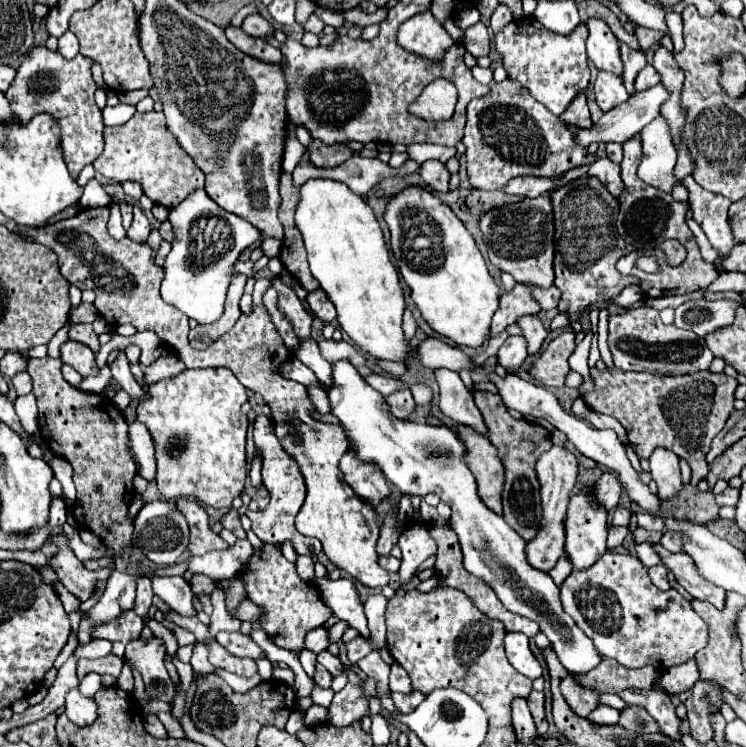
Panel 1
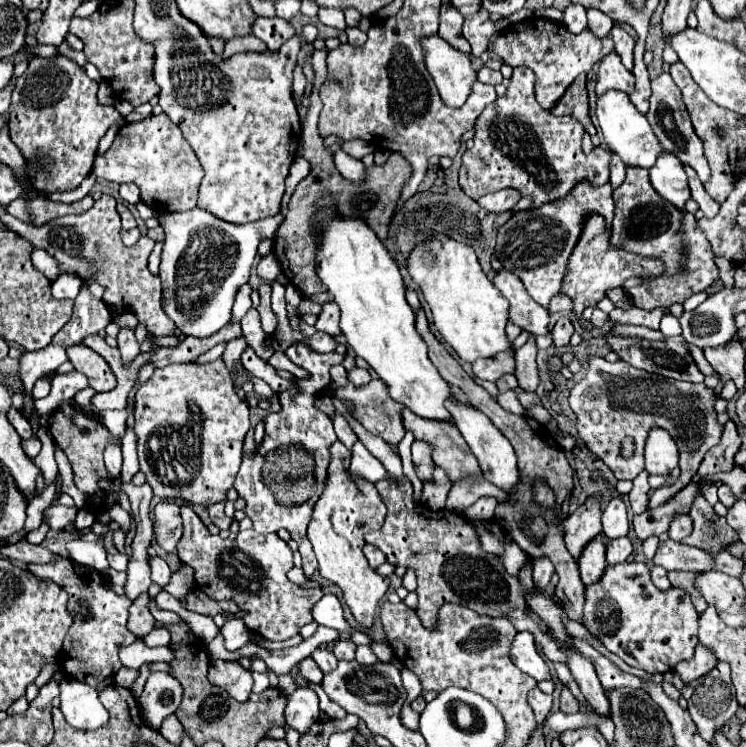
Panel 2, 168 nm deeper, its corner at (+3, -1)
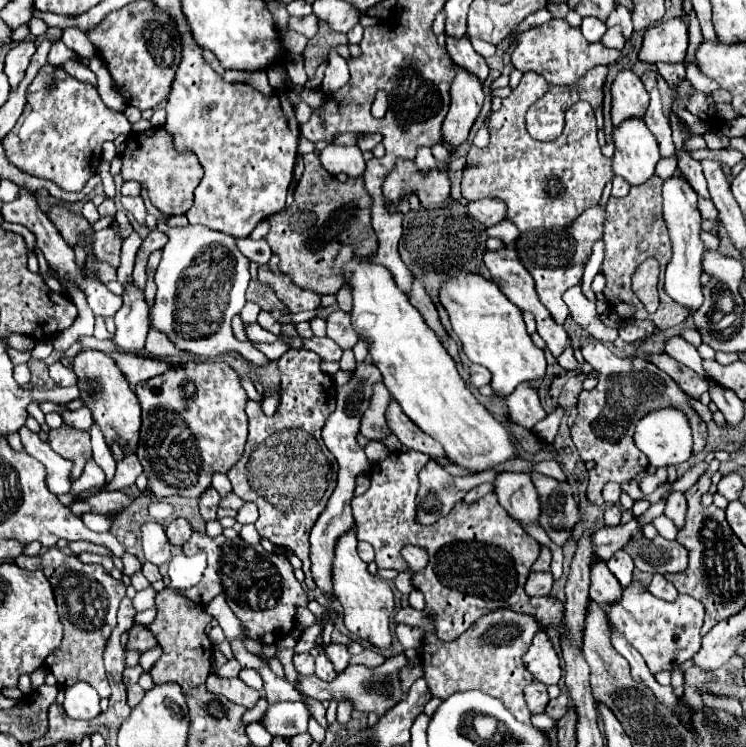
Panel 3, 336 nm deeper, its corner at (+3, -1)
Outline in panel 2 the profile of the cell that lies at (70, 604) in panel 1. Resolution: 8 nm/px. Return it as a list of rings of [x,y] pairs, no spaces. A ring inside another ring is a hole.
[[[59,556],[55,564],[33,564],[33,574],[43,580],[53,580],[69,594],[67,610],[73,616],[73,626],[67,632],[63,656],[59,658],[63,672],[91,686],[97,686],[105,678],[111,678],[121,668],[119,650],[137,640],[135,634],[127,630],[127,610],[131,606],[131,600],[119,596],[101,576],[101,572],[75,564],[65,556]]]

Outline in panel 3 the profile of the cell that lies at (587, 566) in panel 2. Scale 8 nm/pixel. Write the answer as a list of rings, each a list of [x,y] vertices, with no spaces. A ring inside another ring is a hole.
[[[595,562],[595,566],[591,566],[589,594],[591,600],[601,606],[609,606],[611,602],[617,602],[621,598],[621,586],[619,582],[615,582],[615,576],[609,572],[605,562]]]

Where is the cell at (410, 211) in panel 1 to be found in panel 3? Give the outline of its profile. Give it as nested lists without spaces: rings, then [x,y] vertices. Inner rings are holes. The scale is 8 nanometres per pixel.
[[[459,272],[451,282],[443,284],[439,298],[449,312],[453,332],[459,336],[467,358],[491,370],[491,388],[497,398],[503,400],[523,382],[535,390],[539,388],[547,368],[543,350],[537,348],[527,334],[521,310],[507,300],[495,282],[485,280],[479,274]]]

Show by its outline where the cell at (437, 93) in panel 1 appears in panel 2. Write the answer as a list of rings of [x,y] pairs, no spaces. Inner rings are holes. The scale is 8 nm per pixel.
[[[439,34],[421,38],[421,46],[427,72],[433,76],[443,104],[451,108],[463,106],[471,92],[471,84],[475,82],[475,70],[471,68],[469,56],[453,48]]]

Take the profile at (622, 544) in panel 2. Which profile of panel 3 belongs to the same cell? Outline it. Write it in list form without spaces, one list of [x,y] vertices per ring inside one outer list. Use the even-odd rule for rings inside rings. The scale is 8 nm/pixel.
[[[623,550],[615,552],[613,558],[607,562],[607,568],[615,574],[615,578],[621,582],[623,588],[627,588],[633,582],[635,566],[633,566],[633,560],[631,560],[631,556],[627,552],[623,552]]]

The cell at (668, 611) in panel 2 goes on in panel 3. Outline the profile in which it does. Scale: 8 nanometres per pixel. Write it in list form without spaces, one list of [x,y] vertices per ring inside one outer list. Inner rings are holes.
[[[633,582],[629,588],[623,588],[623,598],[619,602],[605,606],[605,612],[607,612],[609,622],[613,622],[615,628],[629,640],[629,644],[641,652],[641,656],[645,658],[645,662],[653,674],[657,674],[661,670],[675,670],[685,660],[691,660],[701,648],[701,626],[703,626],[705,610],[703,610],[703,604],[699,604],[691,596],[681,594],[675,602],[663,602],[663,600],[655,598],[653,594],[649,594],[649,590],[641,582]]]

